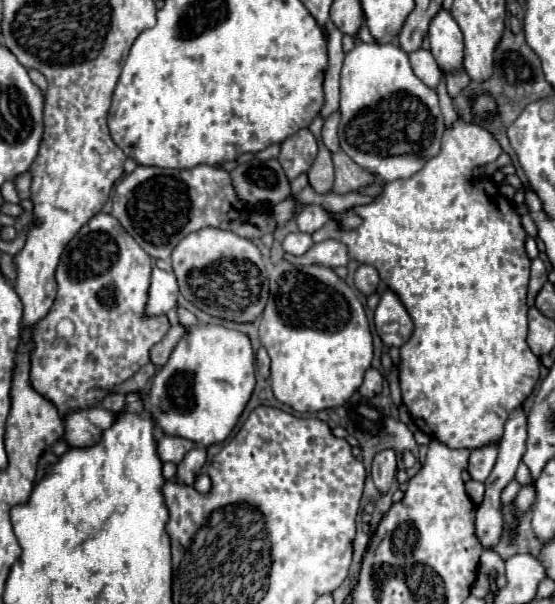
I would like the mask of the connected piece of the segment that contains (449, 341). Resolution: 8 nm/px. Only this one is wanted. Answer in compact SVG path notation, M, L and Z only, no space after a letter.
M457 119L451 127L445 129L445 133L441 137L441 151L433 159L429 159L421 171L417 171L409 179L397 179L397 181L389 181L389 183L381 181L381 193L377 197L373 197L371 203L351 207L351 211L361 217L359 227L345 231L345 229L339 227L337 221L329 219L319 231L313 233L315 243L325 241L325 239L335 239L335 241L345 243L349 259L373 265L377 269L381 281L405 305L407 313L413 319L415 331L413 331L411 339L401 347L399 381L401 381L403 403L409 409L411 421L425 435L431 435L431 437L439 439L441 443L445 443L453 449L477 449L477 447L499 441L501 435L503 435L503 427L505 427L505 421L509 417L509 411L513 411L513 407L519 407L527 399L527 395L531 395L535 383L539 381L539 357L533 355L533 351L527 345L527 283L529 283L529 267L531 267L531 259L527 257L527 251L525 251L527 233L521 225L519 213L515 213L513 203L507 197L501 195L495 181L491 181L491 177L473 177L473 171L477 167L493 163L501 153L503 153L503 149L499 145L499 141L487 129L483 129L475 123L467 123L463 119Z

